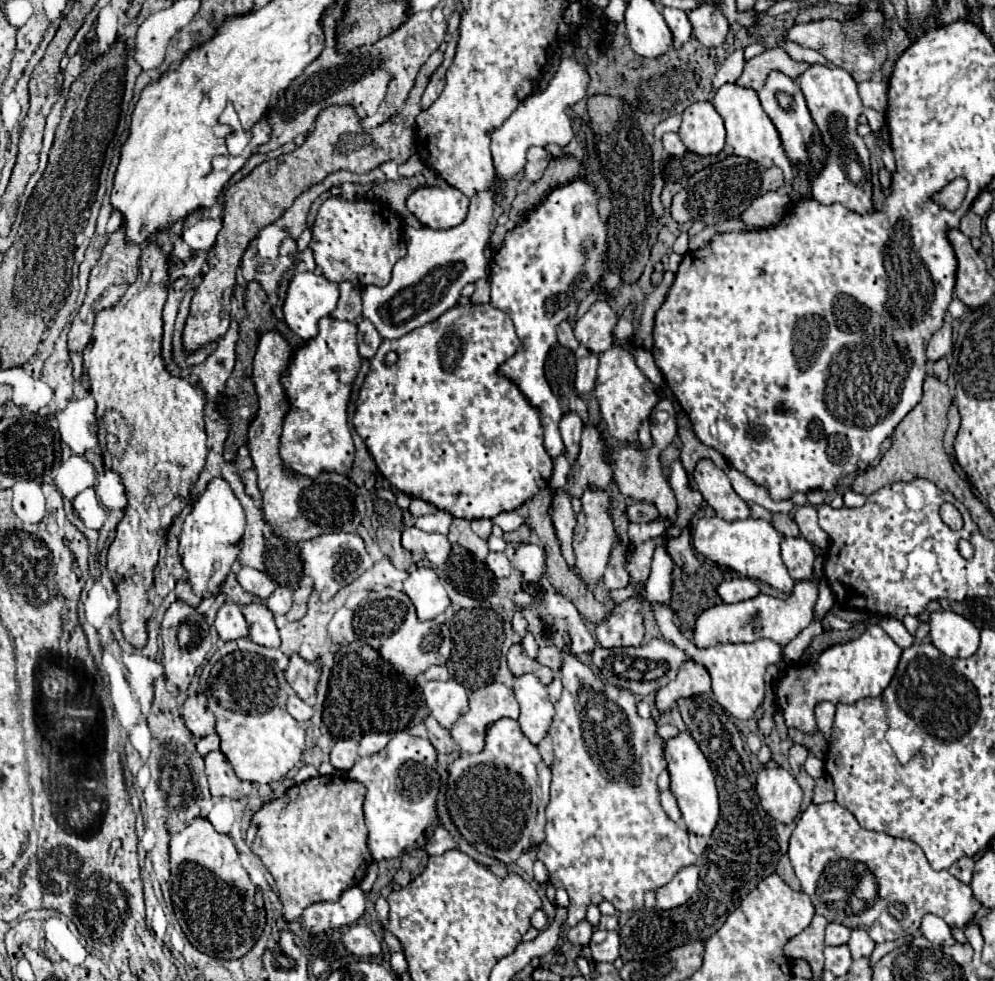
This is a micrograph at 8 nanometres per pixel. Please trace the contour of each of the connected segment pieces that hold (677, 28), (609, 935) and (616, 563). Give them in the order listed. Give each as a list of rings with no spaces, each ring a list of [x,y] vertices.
[[[663,8],[663,18],[673,36],[673,48],[681,48],[691,38],[691,22],[683,10]]]
[[[597,930],[589,942],[593,962],[615,962],[619,958],[619,934],[609,930]]]
[[[619,540],[613,554],[611,554],[607,572],[605,572],[605,586],[607,588],[627,588],[631,584],[631,576],[625,570],[625,554],[627,554],[627,548]]]

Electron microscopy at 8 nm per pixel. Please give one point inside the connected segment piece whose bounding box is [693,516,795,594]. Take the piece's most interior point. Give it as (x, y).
(751, 547)

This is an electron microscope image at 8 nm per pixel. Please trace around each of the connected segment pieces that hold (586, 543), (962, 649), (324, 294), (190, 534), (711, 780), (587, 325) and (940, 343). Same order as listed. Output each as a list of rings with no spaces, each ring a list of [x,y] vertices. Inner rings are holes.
[[[587,490],[581,498],[581,502],[583,502],[583,510],[577,516],[579,530],[575,530],[575,542],[573,542],[575,574],[583,580],[583,584],[593,588],[603,578],[611,548],[613,548],[613,542],[615,542],[615,526],[613,526],[613,518],[609,516],[609,510],[611,510],[609,492]]]
[[[937,610],[929,614],[931,644],[949,658],[967,658],[979,648],[979,630],[967,618]]]
[[[297,272],[287,288],[287,296],[283,302],[283,318],[287,326],[303,340],[311,340],[317,334],[317,322],[323,316],[329,316],[339,300],[339,286],[331,280],[327,280],[323,274],[317,272]]]
[[[223,478],[211,480],[205,492],[197,498],[191,514],[185,518],[183,532],[179,538],[179,556],[187,572],[187,582],[191,584],[193,594],[197,594],[199,598],[209,598],[221,592],[223,582],[239,556],[239,542],[243,530],[245,530],[245,512],[239,500],[235,498],[233,490]]]
[[[681,732],[679,736],[667,740],[665,758],[667,758],[669,776],[671,776],[671,790],[679,802],[679,810],[685,818],[687,830],[691,834],[709,838],[719,818],[719,796],[717,796],[715,776],[711,772],[707,758],[703,756],[703,752],[699,750],[697,742],[691,738],[689,732]]]
[[[597,300],[595,304],[591,304],[589,312],[585,312],[585,316],[575,322],[575,338],[581,346],[587,346],[587,350],[601,354],[615,344],[615,322],[617,314],[611,310],[611,306],[605,300]]]
[[[943,324],[935,334],[933,338],[929,340],[927,344],[927,362],[933,364],[941,358],[945,358],[953,348],[953,342],[951,342],[951,324]]]

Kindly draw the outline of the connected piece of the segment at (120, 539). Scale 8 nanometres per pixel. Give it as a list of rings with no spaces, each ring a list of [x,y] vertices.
[[[151,242],[139,260],[139,276],[135,284],[123,294],[123,298],[113,306],[97,314],[93,338],[83,350],[83,368],[89,376],[89,390],[97,402],[97,420],[99,420],[99,442],[105,442],[103,460],[105,468],[113,470],[121,476],[127,508],[123,520],[117,524],[115,540],[107,552],[107,570],[119,594],[119,620],[121,632],[125,640],[141,650],[147,644],[147,622],[143,618],[147,606],[147,592],[153,584],[153,570],[157,566],[159,550],[165,542],[165,534],[177,514],[189,504],[191,486],[197,482],[205,458],[205,422],[203,422],[203,406],[205,394],[199,384],[191,386],[189,380],[173,378],[163,364],[161,358],[161,336],[163,336],[163,320],[161,310],[167,300],[169,286],[169,256],[161,252],[161,248]]]

